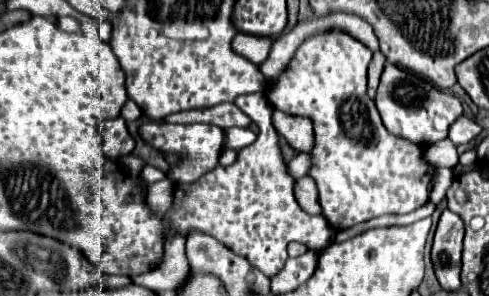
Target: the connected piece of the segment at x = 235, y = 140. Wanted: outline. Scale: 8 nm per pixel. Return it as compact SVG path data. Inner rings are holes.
M228 128L224 130L224 148L242 150L244 146L252 144L256 140L256 134L248 128Z

